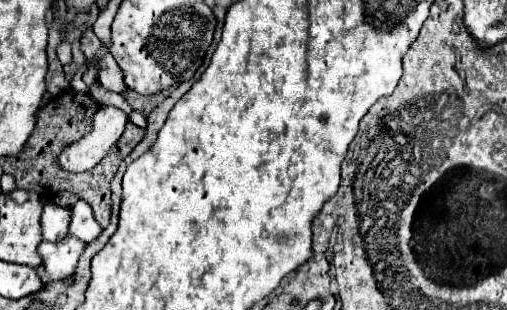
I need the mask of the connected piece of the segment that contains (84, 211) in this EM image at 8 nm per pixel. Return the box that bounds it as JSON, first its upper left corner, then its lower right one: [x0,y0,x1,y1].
[69,200,103,242]

